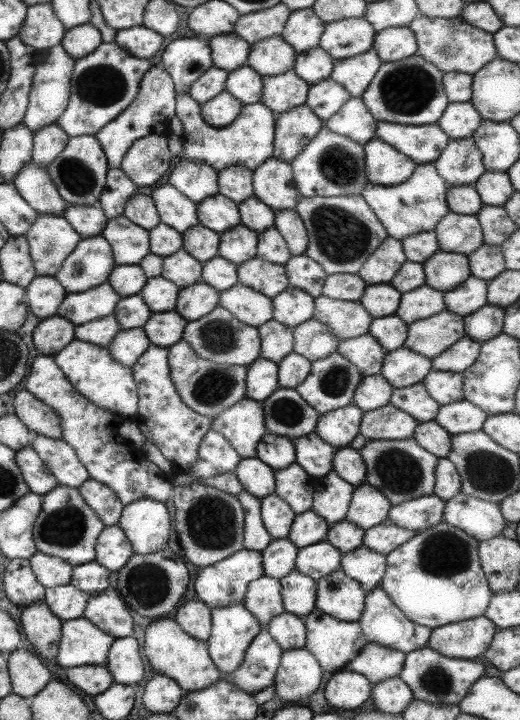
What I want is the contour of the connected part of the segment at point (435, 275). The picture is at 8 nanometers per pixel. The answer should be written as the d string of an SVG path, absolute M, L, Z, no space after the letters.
M439 250L421 265L425 285L442 293L458 287L470 276L467 256L459 253Z

